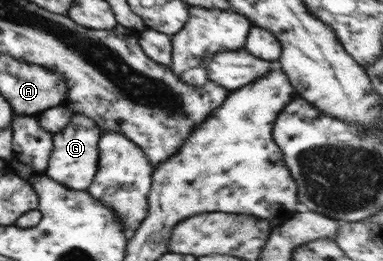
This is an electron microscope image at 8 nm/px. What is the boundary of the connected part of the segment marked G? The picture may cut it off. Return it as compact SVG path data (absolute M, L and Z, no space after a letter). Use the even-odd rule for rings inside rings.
M75 113L71 121L57 133L53 133L53 147L45 175L75 191L86 191L98 172L99 140L101 128L87 116Z

